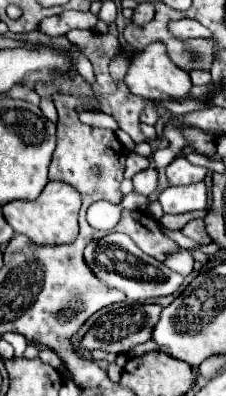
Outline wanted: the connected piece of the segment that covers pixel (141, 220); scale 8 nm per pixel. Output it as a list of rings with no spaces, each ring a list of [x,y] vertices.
[[[124,209],[124,211],[122,211],[122,217],[120,217],[120,223],[118,223],[112,231],[122,231],[122,233],[130,235],[132,241],[134,241],[146,255],[154,257],[156,261],[164,261],[168,255],[176,253],[176,249],[178,249],[178,245],[160,231],[160,225],[158,225],[146,211],[126,211],[126,209]]]

